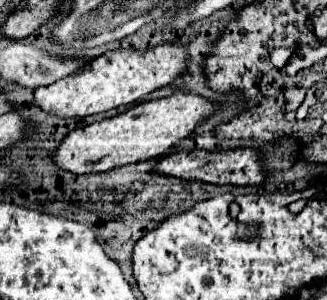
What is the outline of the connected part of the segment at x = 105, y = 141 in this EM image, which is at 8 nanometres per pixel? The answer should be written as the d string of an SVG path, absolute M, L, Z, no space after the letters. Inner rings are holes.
M175 92L159 100L141 102L113 118L105 118L85 128L71 130L63 138L63 142L57 146L57 150L51 154L51 160L61 170L67 170L71 174L95 174L95 172L107 172L125 164L159 158L165 152L169 152L175 142L187 138L197 124L201 124L207 116L215 112L215 108L217 106L211 104L209 100L195 94L183 94L183 92Z

